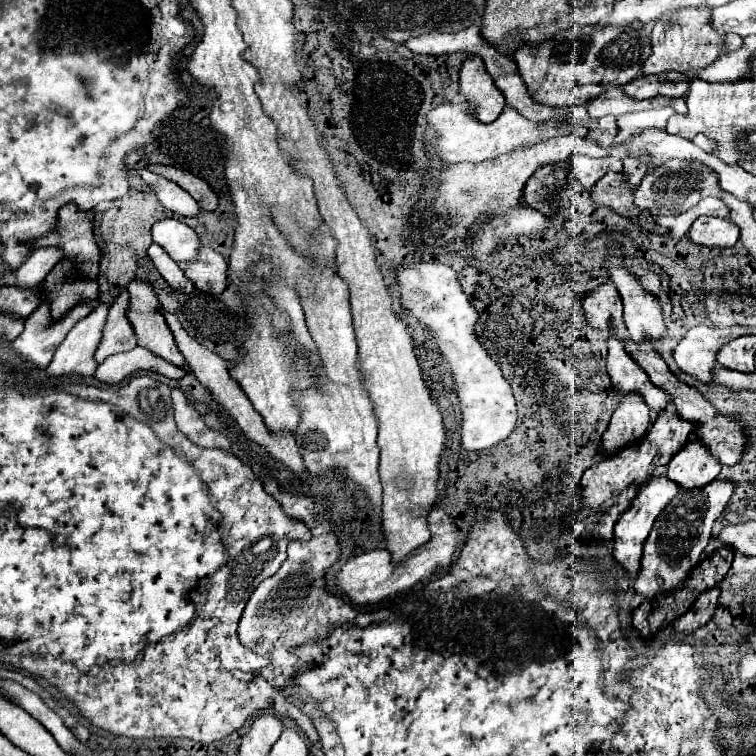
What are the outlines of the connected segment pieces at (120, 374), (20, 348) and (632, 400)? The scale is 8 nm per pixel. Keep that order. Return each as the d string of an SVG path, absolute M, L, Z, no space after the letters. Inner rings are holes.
M135 346L129 352L109 356L103 364L97 366L93 378L103 382L103 384L115 386L115 384L123 382L127 376L131 376L135 372L141 372L141 370L149 370L149 372L155 372L155 374L161 374L161 376L173 378L173 380L187 374L185 370L179 370L177 366L169 364L167 360L151 354L151 350Z
M91 302L91 306L75 306L63 322L55 322L55 326L47 326L47 306L39 306L31 318L25 320L25 330L11 342L11 350L21 356L25 362L33 364L35 368L49 366L55 348L73 328L73 324L85 318L99 302Z
M639 394L623 396L619 408L613 412L609 428L601 436L601 456L613 456L621 448L639 442L649 428L649 408Z

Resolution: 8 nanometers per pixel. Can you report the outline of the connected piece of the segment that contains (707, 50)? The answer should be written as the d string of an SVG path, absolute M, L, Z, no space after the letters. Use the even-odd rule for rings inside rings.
M685 8L671 16L657 20L651 34L651 56L647 58L641 74L661 74L661 72L679 72L679 68L707 68L723 52L725 38L715 32L709 24L709 10Z

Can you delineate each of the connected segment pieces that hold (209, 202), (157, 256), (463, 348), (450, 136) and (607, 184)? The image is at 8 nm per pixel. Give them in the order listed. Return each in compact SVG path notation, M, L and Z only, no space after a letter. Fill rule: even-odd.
M149 164L147 170L151 170L153 174L159 174L171 182L175 182L177 186L181 186L183 190L187 190L199 204L201 210L215 210L217 208L217 196L213 194L213 190L207 186L207 182L203 182L201 178L179 170L175 166L161 166L161 164Z
M151 244L149 250L147 250L151 262L155 264L155 268L159 270L159 274L167 280L167 284L173 288L173 290L179 290L179 292L185 292L189 294L195 286L185 278L183 270L179 268L179 264L175 264L169 254L159 246L159 244Z
M419 262L401 266L397 270L397 278L403 296L403 308L429 330L433 330L445 360L451 364L451 374L457 384L457 396L461 400L463 414L461 446L465 450L485 450L499 444L515 430L515 398L499 366L489 358L473 332L477 312L463 294L457 282L457 272L439 262Z
M455 102L455 104L441 104L433 108L427 114L429 126L435 130L435 142L429 146L429 154L441 162L471 162L471 164L481 164L487 160L495 160L503 154L509 154L517 148L531 146L537 142L545 142L553 136L565 136L565 134L575 134L575 136L587 136L587 128L583 126L567 126L567 122L531 122L523 118L521 114L515 114L515 110L505 108L499 118L491 124L481 124L475 120L471 114L467 114L469 106L467 102Z
M607 172L593 188L591 188L591 200L597 206L607 206L613 212L629 214L635 210L633 206L633 192L627 186L623 174Z

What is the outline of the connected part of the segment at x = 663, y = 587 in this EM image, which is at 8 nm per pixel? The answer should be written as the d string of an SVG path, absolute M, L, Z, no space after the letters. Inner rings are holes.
M715 480L699 490L681 490L667 508L657 516L651 534L645 540L641 570L633 582L635 592L643 594L647 600L653 600L657 594L667 594L677 590L689 578L689 572L697 562L701 562L701 550L707 546L707 534L711 534L711 526L717 516L727 506L733 484L729 480ZM695 554L695 562L689 556Z

